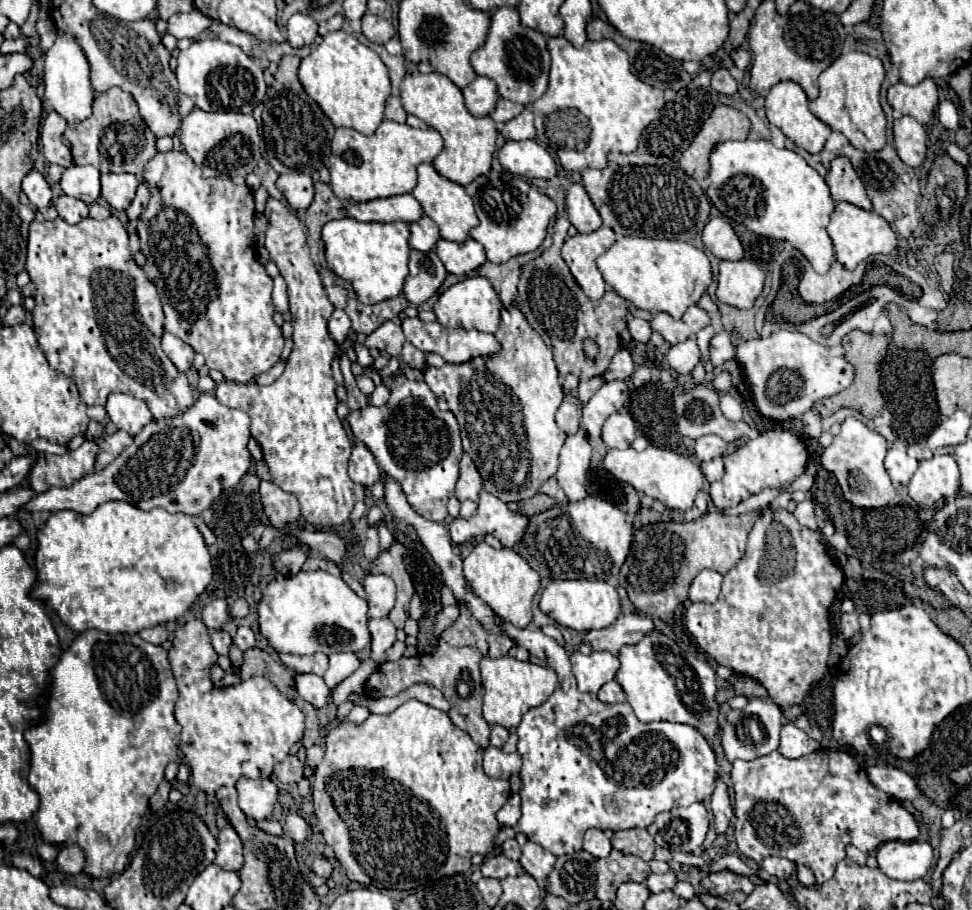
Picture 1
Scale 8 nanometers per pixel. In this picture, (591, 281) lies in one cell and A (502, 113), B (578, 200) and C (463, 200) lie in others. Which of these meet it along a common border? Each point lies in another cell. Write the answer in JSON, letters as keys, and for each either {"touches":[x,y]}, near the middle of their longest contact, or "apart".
{"A":"apart","B":{"touches":[591,231]},"C":"apart"}

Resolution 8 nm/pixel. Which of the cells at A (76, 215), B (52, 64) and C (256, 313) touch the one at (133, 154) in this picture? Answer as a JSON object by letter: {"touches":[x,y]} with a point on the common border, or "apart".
{"A":"apart","B":{"touches":[89,115]},"C":{"touches":[147,162]}}

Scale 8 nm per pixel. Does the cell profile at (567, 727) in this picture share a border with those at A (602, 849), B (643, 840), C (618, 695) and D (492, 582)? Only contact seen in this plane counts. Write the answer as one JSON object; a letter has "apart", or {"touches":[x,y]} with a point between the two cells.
{"A":{"touches":[585,833]},"B":{"touches":[630,828]},"C":{"touches":[608,702]},"D":{"touches":[515,626]}}

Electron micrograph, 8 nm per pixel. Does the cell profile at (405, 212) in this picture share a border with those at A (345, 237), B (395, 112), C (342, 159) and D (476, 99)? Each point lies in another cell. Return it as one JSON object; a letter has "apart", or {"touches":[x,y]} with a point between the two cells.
{"A":{"touches":[377,221]},"B":"apart","C":{"touches":[379,198]},"D":"apart"}

